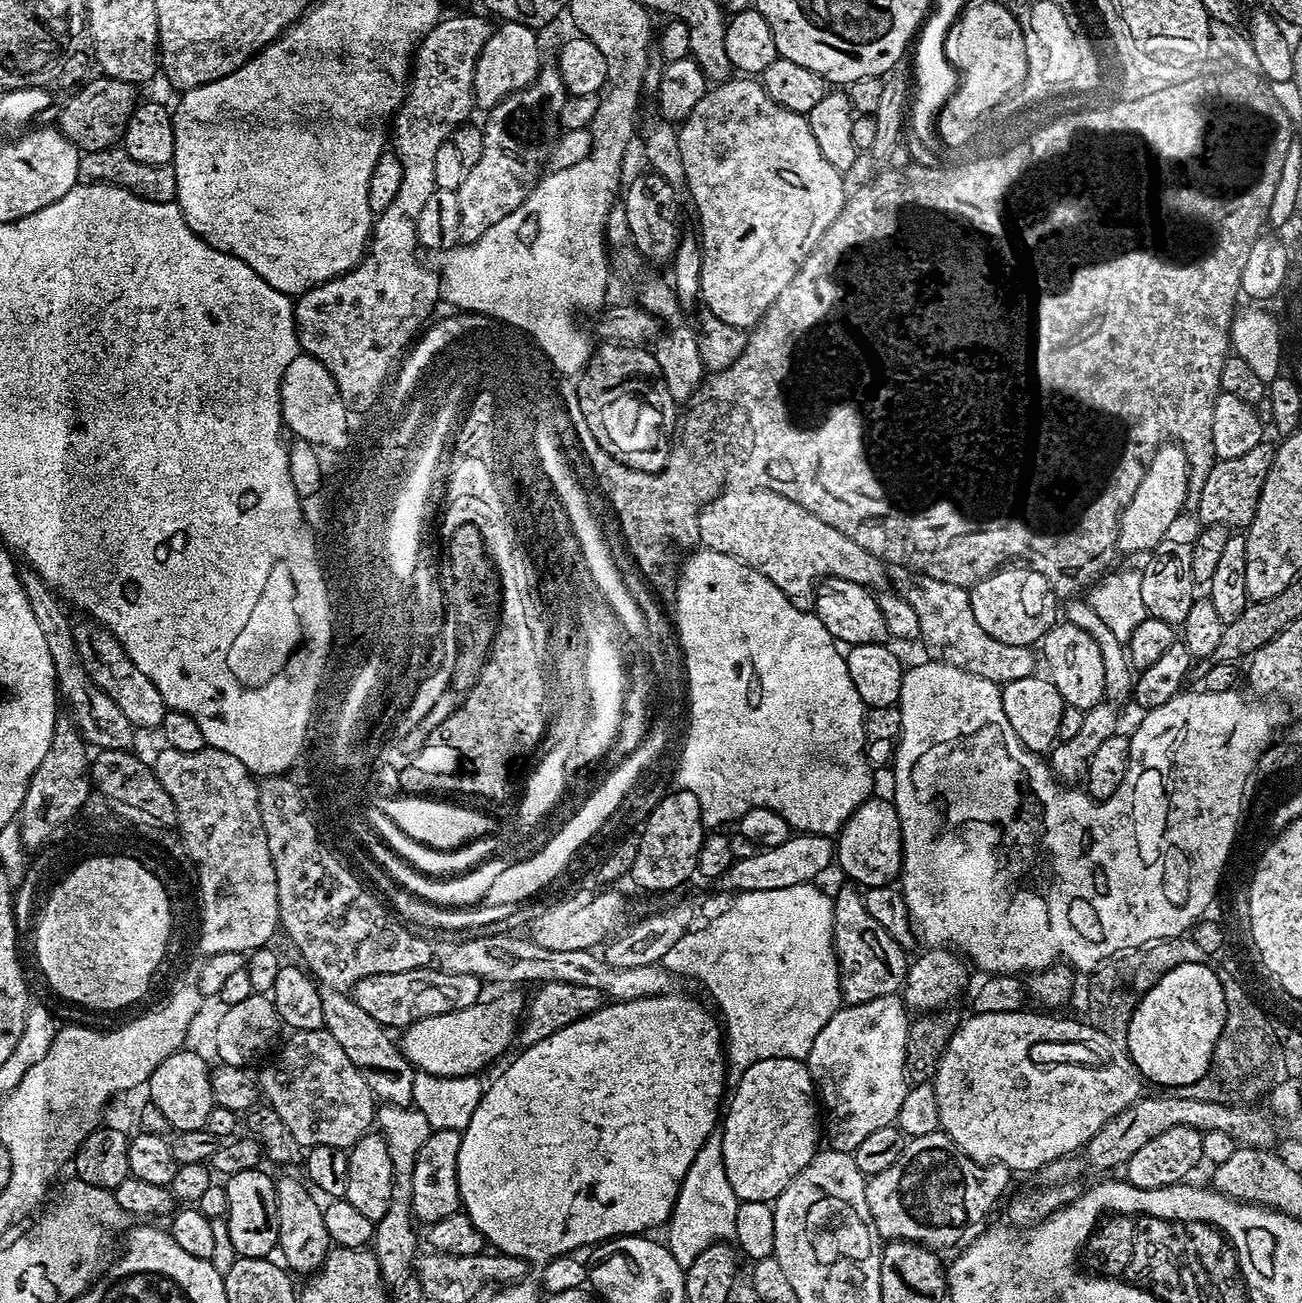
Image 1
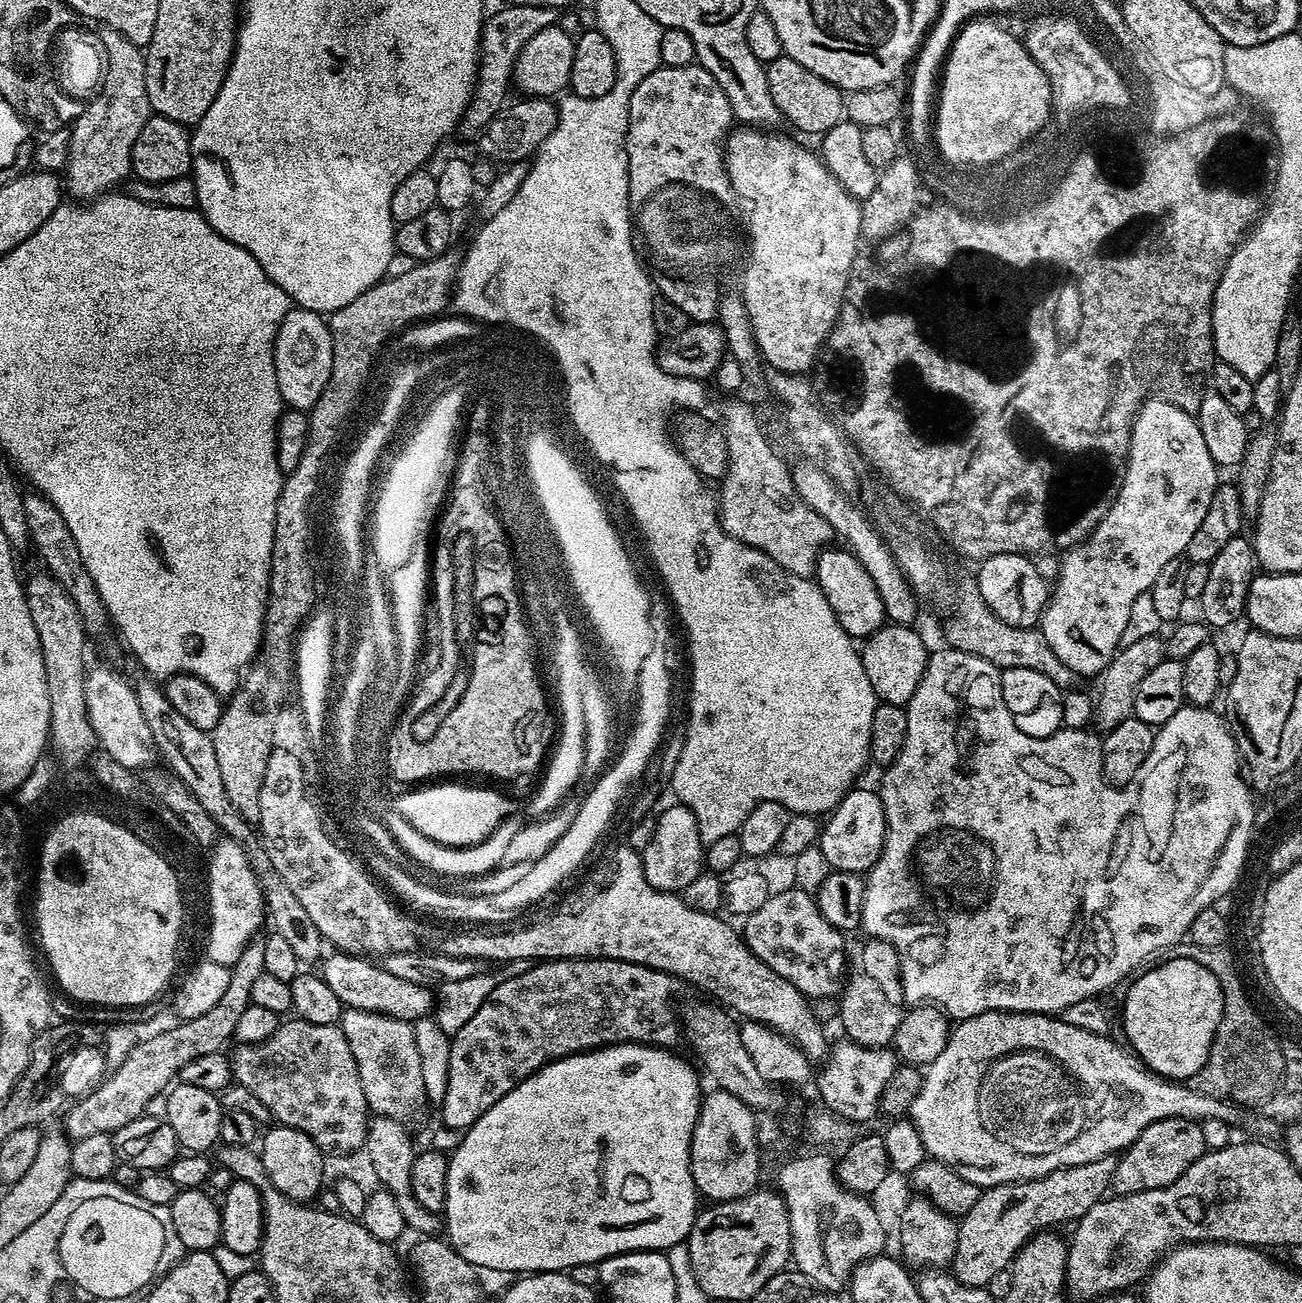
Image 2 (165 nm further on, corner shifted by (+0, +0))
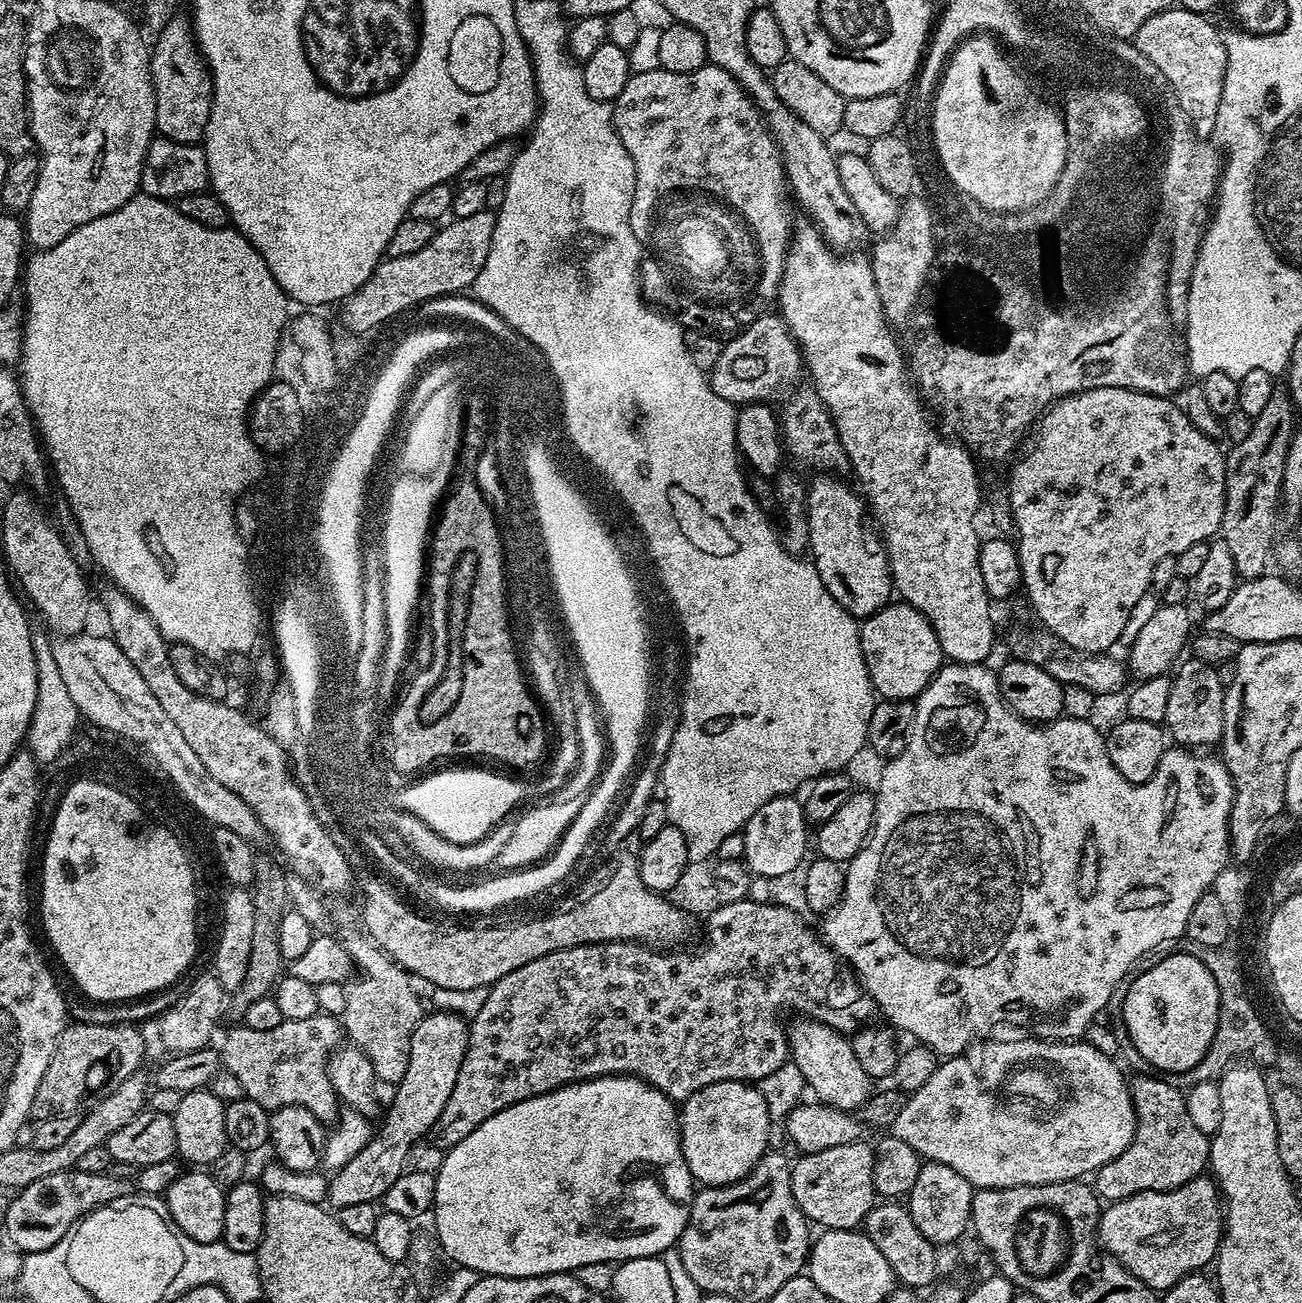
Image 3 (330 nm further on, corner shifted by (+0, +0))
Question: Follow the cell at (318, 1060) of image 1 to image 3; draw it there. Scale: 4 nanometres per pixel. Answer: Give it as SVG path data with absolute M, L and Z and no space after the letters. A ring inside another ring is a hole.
M317 1014L310 1018L282 1020L270 1030L232 1028L222 1047L222 1064L241 1084L241 1093L258 1106L275 1110L298 1106L310 1110L325 1126L335 1125L342 1101L330 1082L328 1062L342 1043L342 1024L337 1017Z

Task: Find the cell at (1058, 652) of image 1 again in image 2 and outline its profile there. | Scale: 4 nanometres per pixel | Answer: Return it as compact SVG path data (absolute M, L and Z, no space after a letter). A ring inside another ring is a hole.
M1145 400L1132 417L1127 456L1128 465L1124 468L1124 477L1119 477L1108 513L1089 536L1063 553L1060 577L1056 584L1054 580L1048 607L1038 625L1046 642L1050 642L1050 650L1054 650L1054 654L1058 654L1058 658L1062 658L1062 662L1080 678L1099 677L1115 658L1134 602L1143 592L1151 592L1154 578L1158 578L1166 562L1187 553L1190 538L1194 538L1198 526L1202 526L1202 518L1206 518L1206 510L1210 510L1212 495L1218 487L1218 467L1211 460L1197 417L1165 400Z

